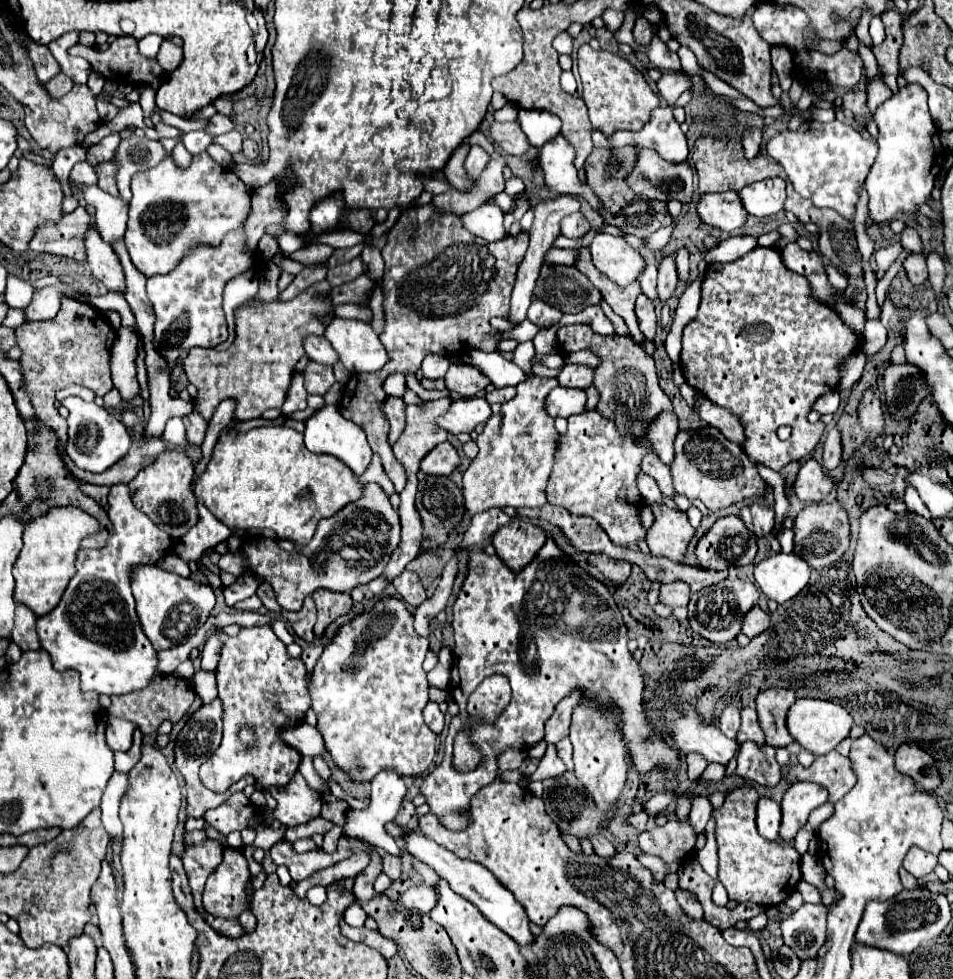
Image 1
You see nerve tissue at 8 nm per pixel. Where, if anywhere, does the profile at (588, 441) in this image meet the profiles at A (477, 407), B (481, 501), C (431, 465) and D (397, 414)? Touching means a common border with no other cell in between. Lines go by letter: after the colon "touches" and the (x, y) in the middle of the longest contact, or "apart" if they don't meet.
A: apart
B: touches (551, 469)
C: apart
D: apart

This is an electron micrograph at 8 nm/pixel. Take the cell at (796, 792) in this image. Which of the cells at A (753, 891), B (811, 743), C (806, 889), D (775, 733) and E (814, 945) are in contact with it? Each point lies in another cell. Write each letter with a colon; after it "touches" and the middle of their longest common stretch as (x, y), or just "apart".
A: touches (783, 842)
B: apart
C: apart
D: apart
E: apart

